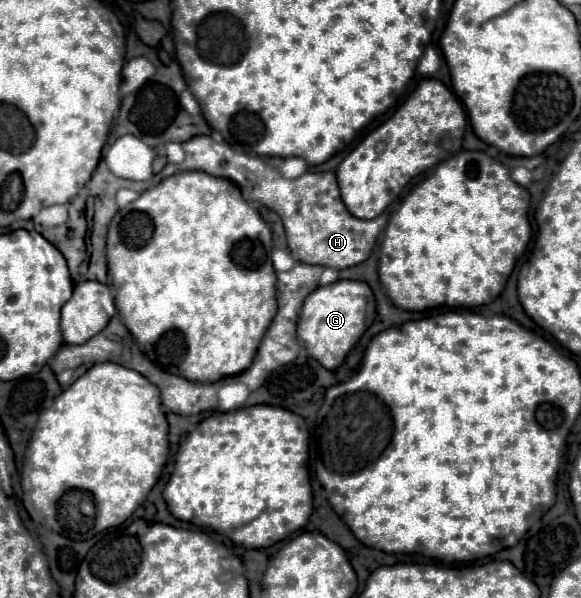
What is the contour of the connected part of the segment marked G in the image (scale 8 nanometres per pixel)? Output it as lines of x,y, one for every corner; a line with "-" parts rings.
338,280
308,294
308,300
304,300
298,320
298,340
304,342
308,354
324,368
338,368
350,348
374,322
374,316
376,306
370,286
360,280

